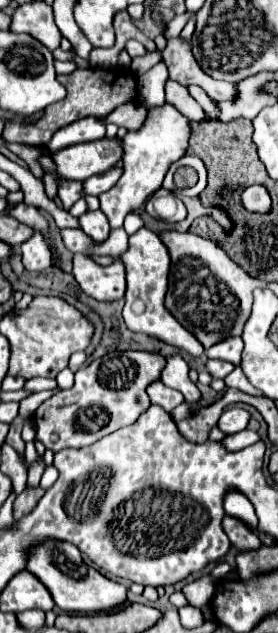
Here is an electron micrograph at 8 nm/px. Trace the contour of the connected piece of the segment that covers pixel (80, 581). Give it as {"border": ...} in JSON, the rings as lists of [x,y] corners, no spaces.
{"border":[[[46,541],[46,545],[38,545],[30,561],[26,565],[30,573],[34,573],[50,591],[54,603],[66,611],[66,613],[100,613],[100,611],[110,611],[128,599],[128,587],[116,581],[106,579],[100,575],[96,569],[88,567],[80,551],[72,543],[58,543],[58,541]]]}

